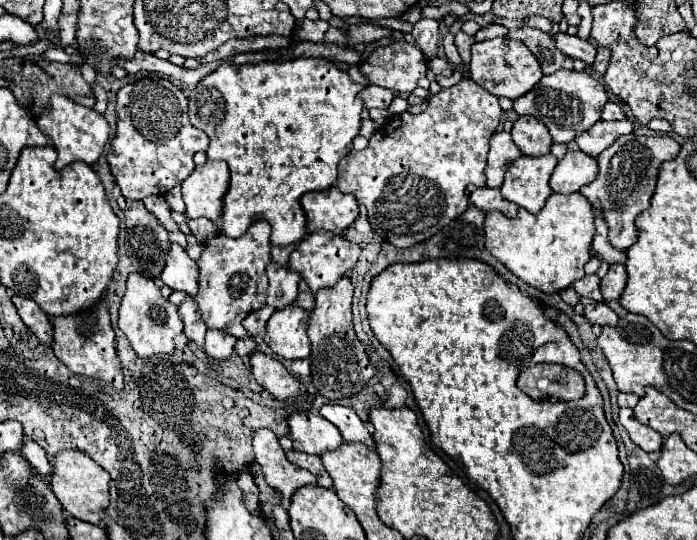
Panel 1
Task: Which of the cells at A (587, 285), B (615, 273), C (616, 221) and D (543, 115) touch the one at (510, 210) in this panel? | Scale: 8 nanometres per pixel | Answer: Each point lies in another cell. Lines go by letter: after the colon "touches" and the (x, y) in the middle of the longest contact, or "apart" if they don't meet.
A: apart
B: apart
C: apart
D: apart

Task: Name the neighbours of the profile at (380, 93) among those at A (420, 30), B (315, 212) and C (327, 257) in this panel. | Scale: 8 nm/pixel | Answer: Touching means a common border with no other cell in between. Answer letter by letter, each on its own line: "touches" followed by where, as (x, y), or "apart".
A: apart
B: apart
C: apart

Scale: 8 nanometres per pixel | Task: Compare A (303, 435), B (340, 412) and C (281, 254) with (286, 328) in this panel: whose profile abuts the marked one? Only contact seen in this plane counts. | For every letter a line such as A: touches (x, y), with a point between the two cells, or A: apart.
A: apart
B: apart
C: apart

